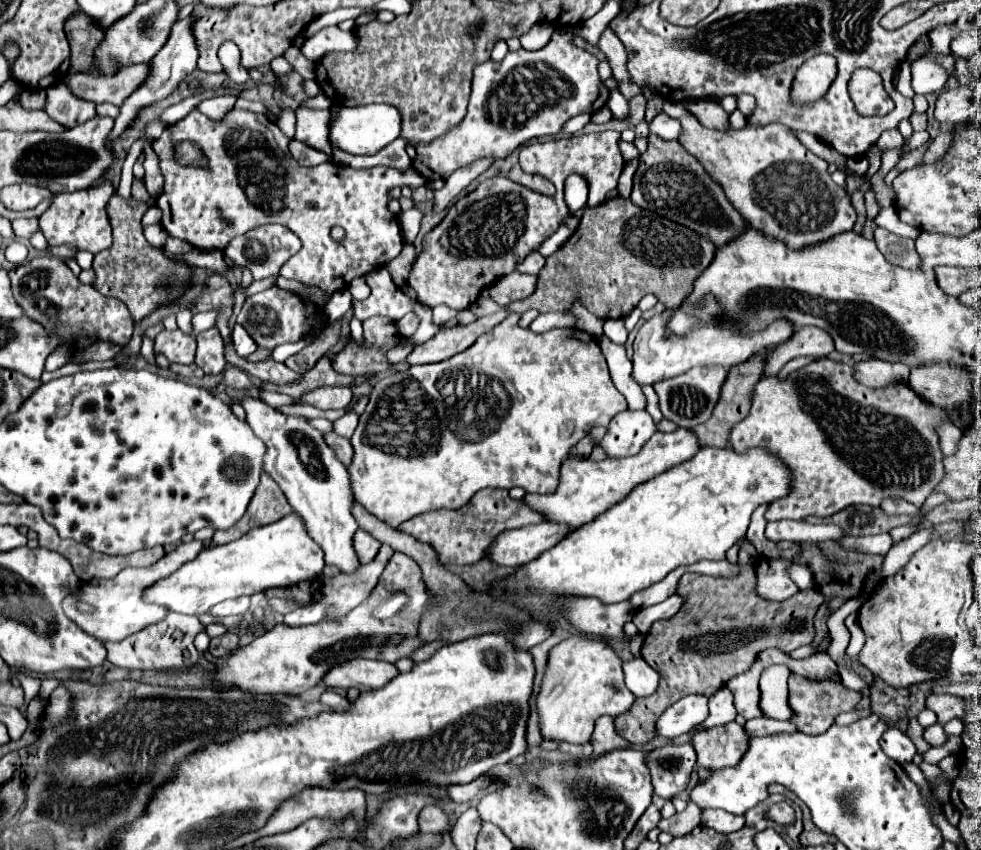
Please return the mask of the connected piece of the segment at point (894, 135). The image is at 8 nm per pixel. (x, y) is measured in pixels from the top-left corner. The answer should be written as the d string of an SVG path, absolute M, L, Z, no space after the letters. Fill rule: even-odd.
M890 129L890 131L884 131L884 133L880 135L876 147L884 153L884 151L890 151L890 149L902 147L902 143L904 143L904 139L902 139L900 131L898 131L898 129Z

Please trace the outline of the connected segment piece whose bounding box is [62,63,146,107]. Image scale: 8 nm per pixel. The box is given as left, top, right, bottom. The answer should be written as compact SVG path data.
M146 63L144 65L130 65L128 69L120 69L112 77L96 77L96 75L84 75L84 73L68 73L64 77L64 85L84 101L92 103L112 103L122 105L122 101L132 93L140 81L144 81Z

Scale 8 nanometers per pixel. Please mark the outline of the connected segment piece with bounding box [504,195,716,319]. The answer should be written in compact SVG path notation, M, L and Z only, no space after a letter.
M612 197L596 207L588 207L580 219L578 229L572 237L546 259L544 269L538 275L538 287L532 295L520 301L512 301L504 307L506 313L524 313L528 309L538 309L540 313L550 311L566 311L574 299L580 299L582 305L600 319L616 319L626 317L638 301L646 293L654 293L664 307L678 307L684 297L690 293L692 281L702 275L702 271L712 263L716 257L716 245L696 231L672 223L664 217L658 217L652 211L646 211L634 205L630 199Z

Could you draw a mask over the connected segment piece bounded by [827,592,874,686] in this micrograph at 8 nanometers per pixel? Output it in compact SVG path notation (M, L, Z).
M862 592L859 596L848 600L829 617L827 626L832 638L828 647L828 654L832 660L837 665L847 664L854 671L860 673L866 679L868 686L871 686L874 682L873 674L862 664L852 661L845 653L850 640L850 634L843 623L848 615L859 611L868 597L867 593Z

